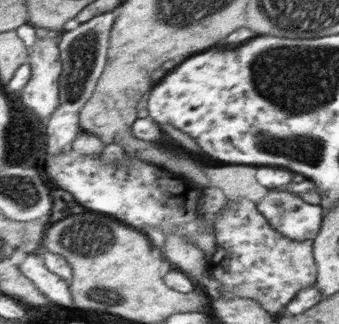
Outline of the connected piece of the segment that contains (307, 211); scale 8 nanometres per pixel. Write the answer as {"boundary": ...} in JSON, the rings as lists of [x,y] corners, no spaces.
{"boundary":[[[282,188],[266,191],[256,204],[277,233],[288,239],[313,240],[322,227],[322,207],[306,203],[298,195],[282,191]]]}

